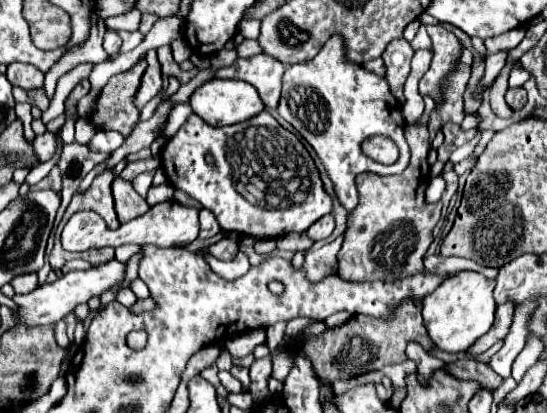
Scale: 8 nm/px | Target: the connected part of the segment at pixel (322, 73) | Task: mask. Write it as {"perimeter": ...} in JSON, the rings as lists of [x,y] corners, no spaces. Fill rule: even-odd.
{"perimeter":[[[332,35],[312,61],[286,67],[282,77],[278,113],[312,145],[330,181],[334,183],[334,191],[340,205],[346,211],[352,211],[358,203],[358,191],[354,185],[356,175],[402,173],[410,161],[410,149],[404,139],[406,123],[400,113],[400,103],[392,99],[390,87],[384,77],[346,59],[342,35]],[[374,135],[386,135],[394,139],[394,143],[400,149],[400,157],[394,165],[376,163],[374,159],[362,153],[360,143]]]}

